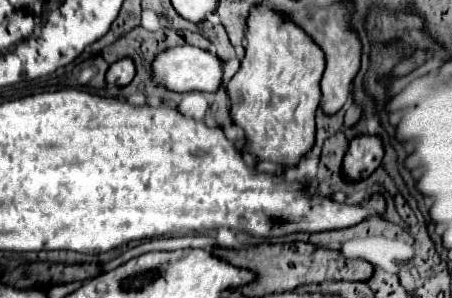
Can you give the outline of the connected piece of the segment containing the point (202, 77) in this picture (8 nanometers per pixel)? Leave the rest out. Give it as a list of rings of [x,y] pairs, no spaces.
[[[182,45],[182,47],[172,47],[162,51],[160,55],[154,57],[154,63],[150,65],[152,81],[168,91],[174,93],[188,93],[188,91],[216,91],[220,81],[222,81],[222,61],[208,51],[192,45]]]

